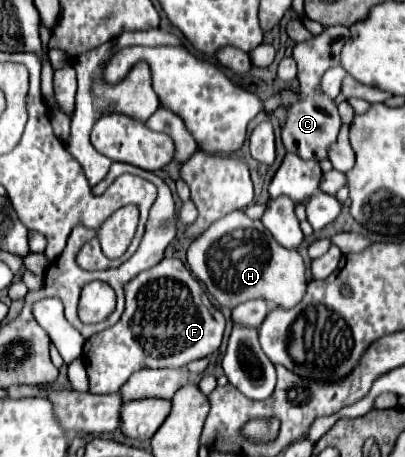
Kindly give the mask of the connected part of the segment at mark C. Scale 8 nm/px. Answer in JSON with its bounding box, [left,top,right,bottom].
[282,27,348,161]

